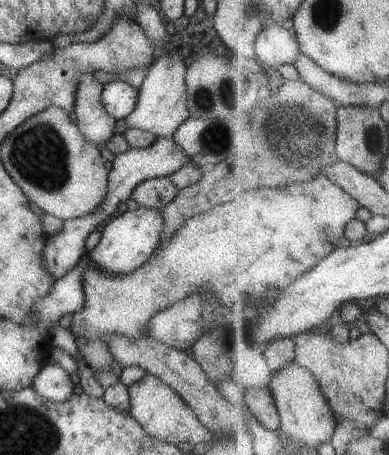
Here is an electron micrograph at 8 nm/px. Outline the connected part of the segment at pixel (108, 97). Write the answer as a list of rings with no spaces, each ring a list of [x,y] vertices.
[[[120,79],[102,86],[99,98],[105,112],[115,121],[124,120],[135,106],[139,89]]]

